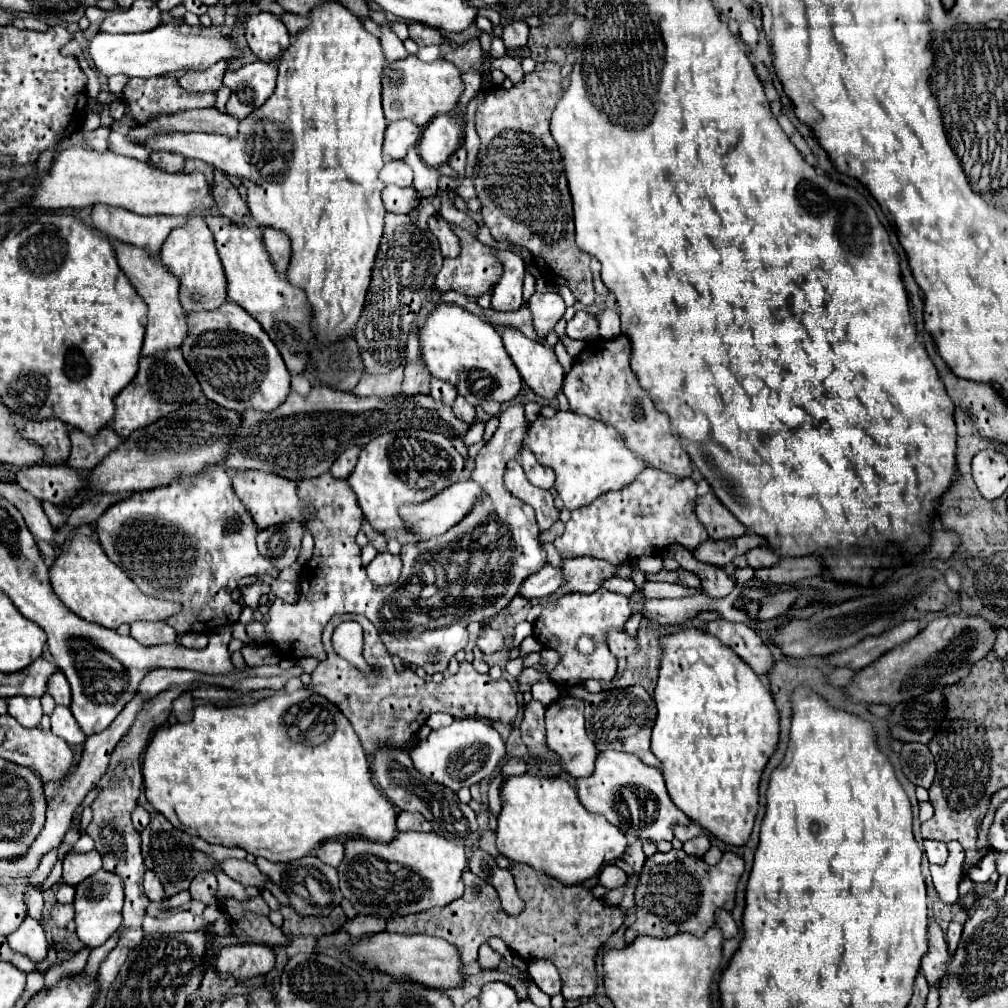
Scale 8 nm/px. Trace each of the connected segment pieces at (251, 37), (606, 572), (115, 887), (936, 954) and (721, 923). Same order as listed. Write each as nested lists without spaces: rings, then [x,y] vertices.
[[[260,11],[246,21],[246,41],[260,61],[276,63],[288,49],[290,35],[276,15]]]
[[[572,557],[562,563],[564,587],[568,593],[592,593],[600,589],[600,581],[612,577],[614,565],[594,557]]]
[[[104,869],[76,885],[76,897],[74,897],[76,935],[86,947],[94,949],[104,945],[108,937],[122,925],[122,901],[124,901],[122,879]]]
[[[930,919],[928,925],[928,953],[922,957],[922,969],[930,985],[938,985],[940,979],[946,973],[946,961],[948,961],[948,949],[946,939],[936,923],[936,919]]]
[[[720,909],[720,911],[716,913],[716,925],[722,929],[722,933],[724,933],[726,939],[732,939],[732,937],[738,933],[736,921],[734,921],[732,915],[730,915],[728,911],[724,911],[724,909]]]

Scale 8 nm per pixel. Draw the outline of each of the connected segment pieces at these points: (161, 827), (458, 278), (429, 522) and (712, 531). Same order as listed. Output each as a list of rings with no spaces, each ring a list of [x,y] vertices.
[[[150,813],[150,823],[142,831],[142,857],[144,857],[146,869],[154,871],[156,877],[160,879],[160,883],[166,891],[166,897],[172,897],[172,895],[188,889],[194,875],[198,875],[204,869],[212,871],[212,867],[218,865],[218,861],[210,859],[206,853],[196,851],[190,843],[190,835],[172,827],[172,823],[160,813]]]
[[[462,231],[462,253],[456,259],[444,259],[442,269],[436,275],[436,289],[456,289],[468,297],[478,299],[484,295],[502,275],[502,263],[488,253],[488,249],[470,233]]]
[[[468,479],[468,481],[460,481],[456,485],[450,485],[448,489],[444,489],[442,493],[438,493],[430,501],[424,501],[420,505],[404,505],[400,509],[400,515],[406,519],[406,523],[412,525],[412,533],[420,541],[426,541],[430,537],[442,535],[450,527],[458,525],[472,511],[472,507],[476,505],[476,499],[480,499],[480,495],[484,495],[484,489],[480,489],[480,485],[476,485],[476,481]]]
[[[710,491],[696,499],[696,515],[712,539],[732,539],[746,533],[746,527]]]

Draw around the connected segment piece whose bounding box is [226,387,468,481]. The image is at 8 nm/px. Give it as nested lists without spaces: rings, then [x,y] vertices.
[[[312,387],[308,397],[298,395],[296,391],[290,391],[288,399],[274,411],[242,411],[244,423],[236,431],[236,439],[230,447],[230,455],[226,459],[226,465],[232,469],[260,469],[268,473],[276,473],[280,477],[288,477],[294,481],[300,481],[304,477],[318,477],[320,473],[330,471],[332,461],[346,451],[352,445],[366,445],[378,435],[390,433],[390,431],[400,431],[400,429],[428,429],[434,433],[442,433],[448,439],[464,439],[468,433],[468,423],[460,421],[448,405],[436,403],[430,395],[414,395],[414,397],[358,397],[354,393],[344,393],[336,391],[330,387]]]

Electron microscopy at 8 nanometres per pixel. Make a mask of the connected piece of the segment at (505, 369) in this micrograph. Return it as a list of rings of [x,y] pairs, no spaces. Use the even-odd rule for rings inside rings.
[[[456,303],[436,305],[426,315],[424,325],[416,327],[416,337],[420,343],[420,351],[422,351],[422,361],[424,361],[426,369],[430,371],[430,375],[434,369],[436,379],[452,381],[452,385],[456,385],[458,393],[464,395],[474,407],[478,407],[490,399],[504,403],[518,395],[518,391],[522,387],[522,377],[520,377],[518,369],[512,365],[512,359],[508,357],[508,353],[504,351],[502,337],[498,335],[496,327],[492,327],[490,323],[472,315],[464,307],[460,307]],[[432,359],[462,359],[462,361],[458,361],[458,363],[438,361],[432,367]]]

